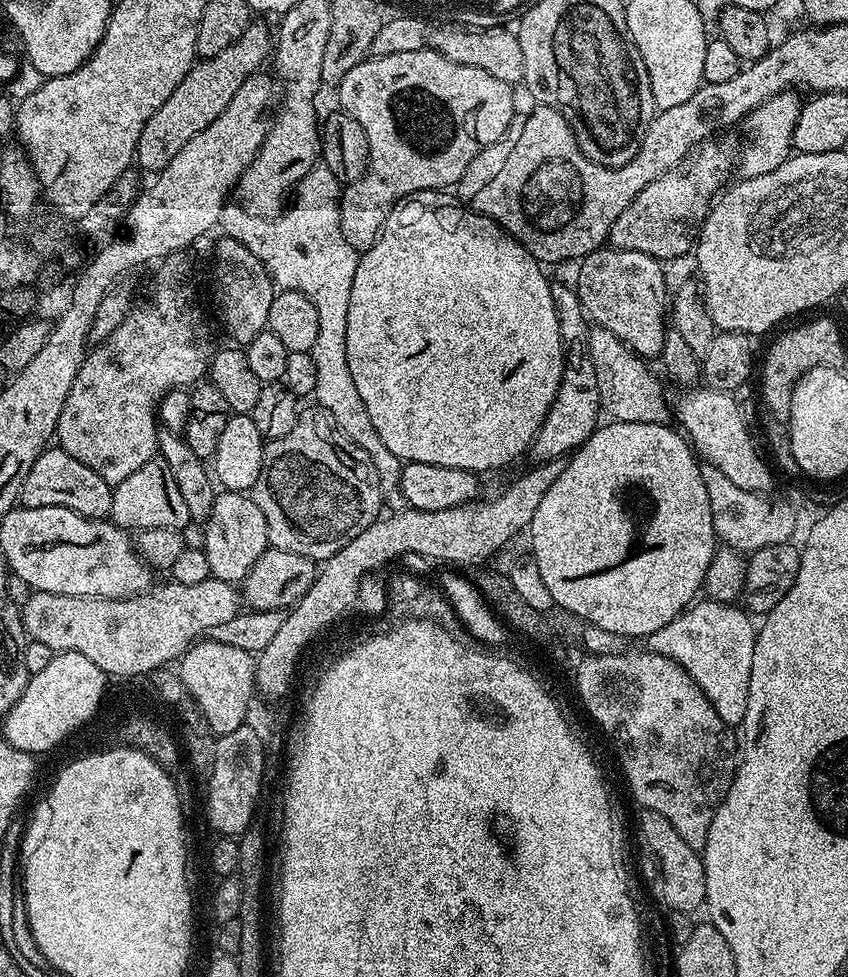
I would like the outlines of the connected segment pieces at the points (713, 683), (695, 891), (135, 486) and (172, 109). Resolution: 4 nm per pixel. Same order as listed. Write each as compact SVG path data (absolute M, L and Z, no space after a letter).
M700 598L684 609L674 622L666 622L662 630L654 630L646 638L649 652L657 652L682 666L690 678L706 694L718 718L730 726L743 725L746 698L750 698L750 670L754 662L757 625L743 607L732 602Z
M640 808L638 814L640 817L636 820L636 828L640 831L640 840L660 867L660 900L665 904L665 909L695 913L695 908L705 903L706 894L706 874L701 853L686 846L686 838L682 838L682 834L678 834L678 830L674 830L674 826L670 826L670 822L658 814L658 810Z
M153 458L146 466L138 466L130 478L122 478L112 489L112 523L122 529L143 530L145 528L175 528L184 530L190 524L186 510L186 501L178 490L178 482L174 482L174 474L170 474L170 466L162 458Z
M254 22L248 27L246 34L242 34L238 42L226 46L222 54L214 54L193 64L186 78L182 78L182 82L174 86L174 94L170 94L170 98L166 98L166 102L162 102L162 106L158 106L154 114L150 114L150 122L142 126L142 134L136 143L135 163L145 173L161 172L170 158L174 158L174 154L178 154L178 150L182 150L182 146L186 146L190 138L194 138L194 134L202 134L202 130L206 130L206 126L210 126L210 122L214 122L214 118L218 118L218 114L222 114L222 110L230 106L230 98L238 94L246 78L257 75L263 69L260 67L267 56L269 59L273 48L273 29Z

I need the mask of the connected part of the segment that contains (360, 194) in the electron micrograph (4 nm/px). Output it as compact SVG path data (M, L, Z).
M431 47L406 54L369 55L342 78L338 92L339 107L366 130L366 142L370 142L368 170L340 193L342 238L346 238L358 254L374 246L390 210L394 210L399 200L422 190L448 190L459 185L466 166L474 162L481 148L489 148L503 138L512 127L512 115L516 112L513 85L499 81L486 70L450 62L450 58Z

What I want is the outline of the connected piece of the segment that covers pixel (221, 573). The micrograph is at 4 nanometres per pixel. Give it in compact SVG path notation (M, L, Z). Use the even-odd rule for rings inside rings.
M221 491L212 501L212 509L208 519L203 521L204 541L202 547L206 559L210 561L211 579L221 580L227 584L236 586L250 574L254 562L262 558L262 554L270 547L268 543L268 531L266 530L266 518L262 518L262 510L252 501L251 495L242 492Z

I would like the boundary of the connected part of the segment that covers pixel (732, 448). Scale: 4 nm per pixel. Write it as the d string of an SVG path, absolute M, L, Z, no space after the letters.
M707 386L697 387L680 405L675 405L674 416L684 423L682 432L698 453L701 461L720 468L734 486L742 486L747 492L771 493L772 472L766 461L760 457L756 444L752 441L750 426L738 412L735 398L727 392Z

